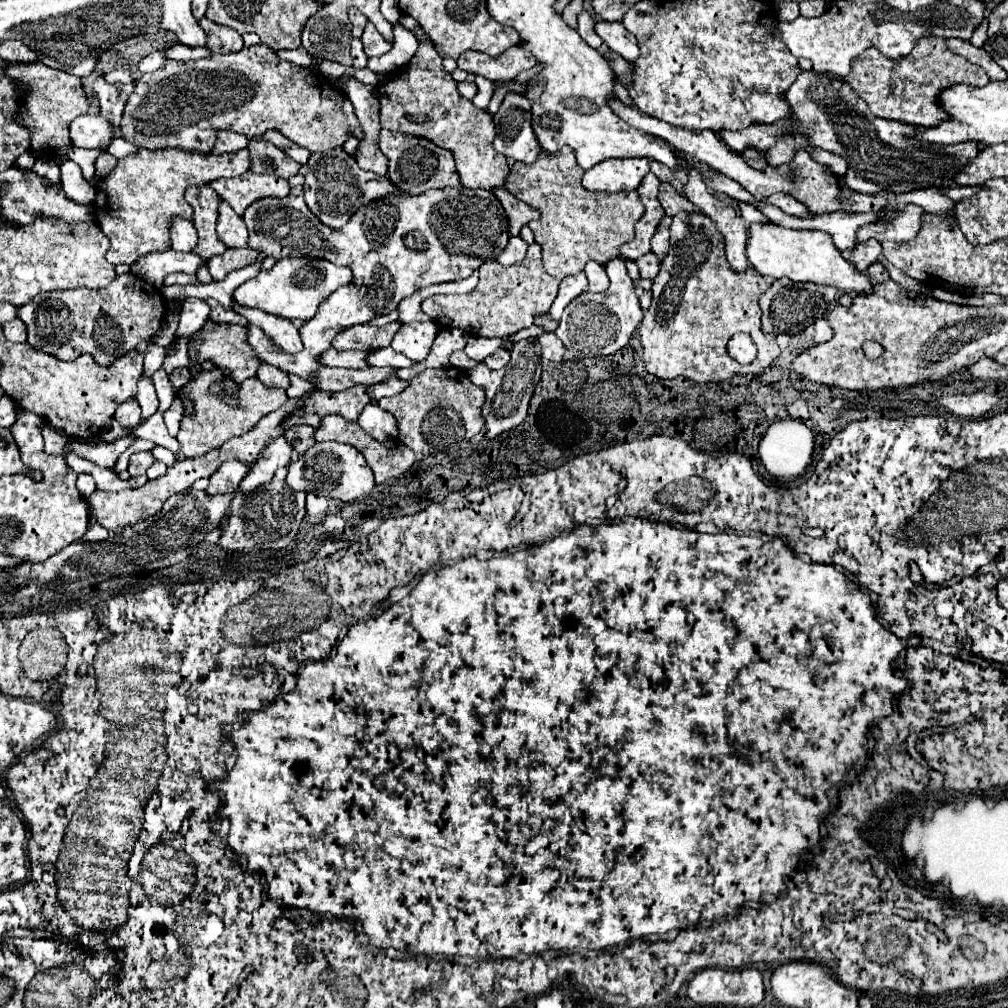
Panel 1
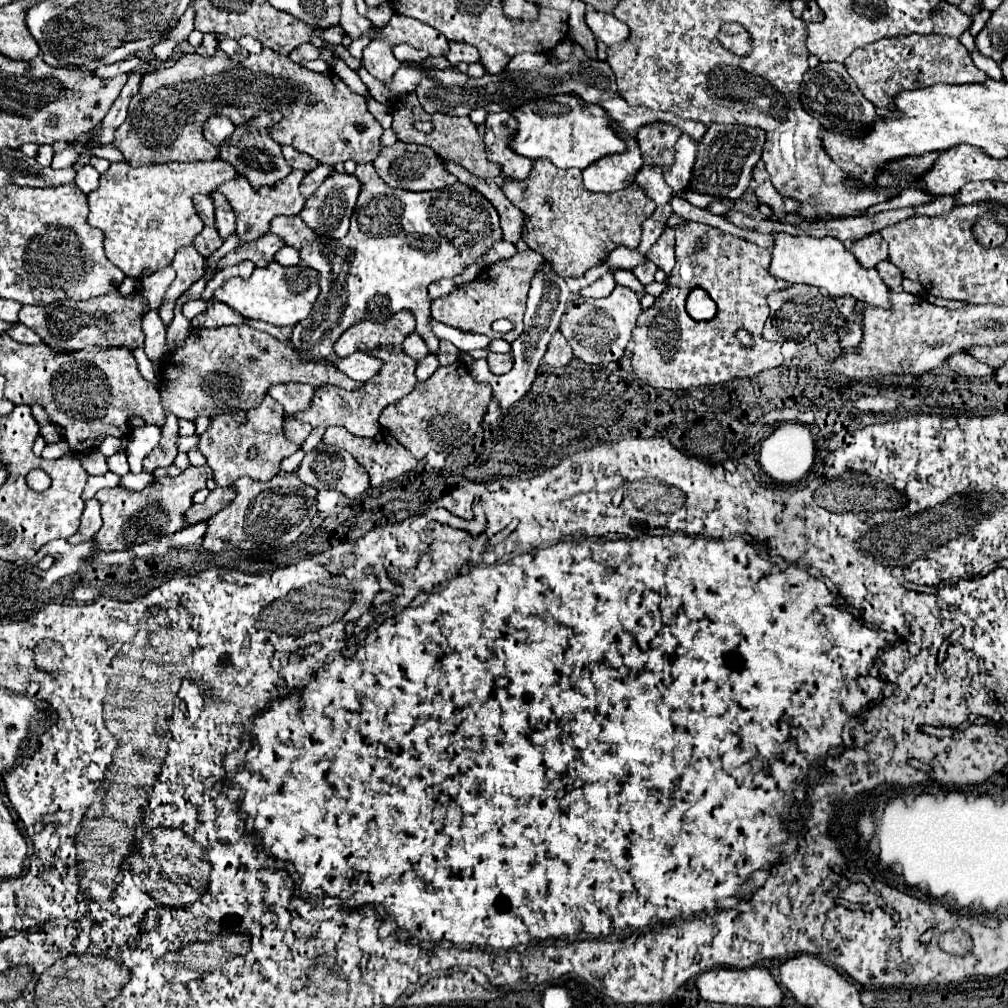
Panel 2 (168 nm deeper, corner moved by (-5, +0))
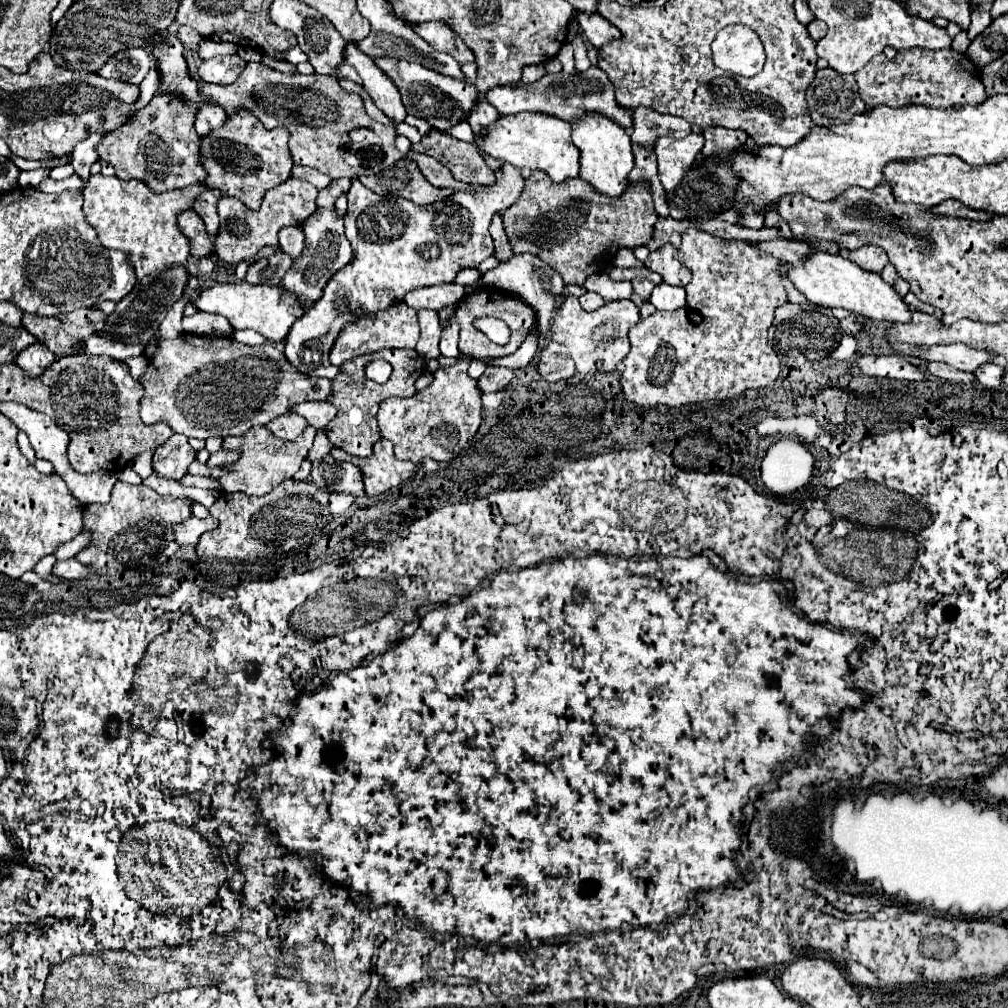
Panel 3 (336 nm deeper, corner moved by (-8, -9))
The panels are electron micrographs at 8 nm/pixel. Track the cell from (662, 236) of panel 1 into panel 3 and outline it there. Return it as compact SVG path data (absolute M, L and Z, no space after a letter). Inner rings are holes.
M663 245L661 249L653 251L645 259L645 267L651 271L657 271L665 283L669 285L687 285L689 283L689 271L679 263L677 249L673 245Z

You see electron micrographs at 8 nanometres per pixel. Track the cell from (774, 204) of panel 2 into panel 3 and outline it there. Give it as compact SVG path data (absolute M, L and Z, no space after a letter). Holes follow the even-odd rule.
M775 207L767 209L767 213L765 213L765 225L767 225L767 227L777 227L777 229L781 229L781 237L783 237L783 239L789 239L789 235L791 235L789 225L779 217L779 213L775 211Z

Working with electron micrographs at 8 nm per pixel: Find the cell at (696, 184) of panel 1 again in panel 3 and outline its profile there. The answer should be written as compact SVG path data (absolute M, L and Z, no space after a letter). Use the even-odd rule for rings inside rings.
M695 133L687 135L685 139L675 139L675 137L657 139L655 155L659 163L659 179L667 193L673 191L683 179L683 173L693 167L701 147L703 147L703 135Z

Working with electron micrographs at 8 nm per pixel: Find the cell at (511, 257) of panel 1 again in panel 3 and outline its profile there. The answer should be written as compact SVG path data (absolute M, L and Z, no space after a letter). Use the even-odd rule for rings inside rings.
M465 269L465 271L461 271L457 275L455 283L459 283L459 285L475 285L479 279L481 279L481 271L479 269Z

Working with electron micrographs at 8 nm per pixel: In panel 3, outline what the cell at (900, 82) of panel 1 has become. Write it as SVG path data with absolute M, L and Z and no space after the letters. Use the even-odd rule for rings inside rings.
M901 49L893 59L887 59L885 53L879 53L855 73L859 85L859 95L867 107L889 105L901 107L907 103L929 105L929 107L951 107L957 103L981 103L987 93L973 71L973 67L953 49Z

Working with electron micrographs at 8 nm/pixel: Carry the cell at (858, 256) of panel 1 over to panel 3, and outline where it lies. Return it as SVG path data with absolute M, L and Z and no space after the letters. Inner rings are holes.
M867 245L867 247L859 247L859 249L849 251L849 259L853 263L857 263L861 269L873 271L873 273L881 273L883 267L889 263L883 249L875 247L875 245Z

